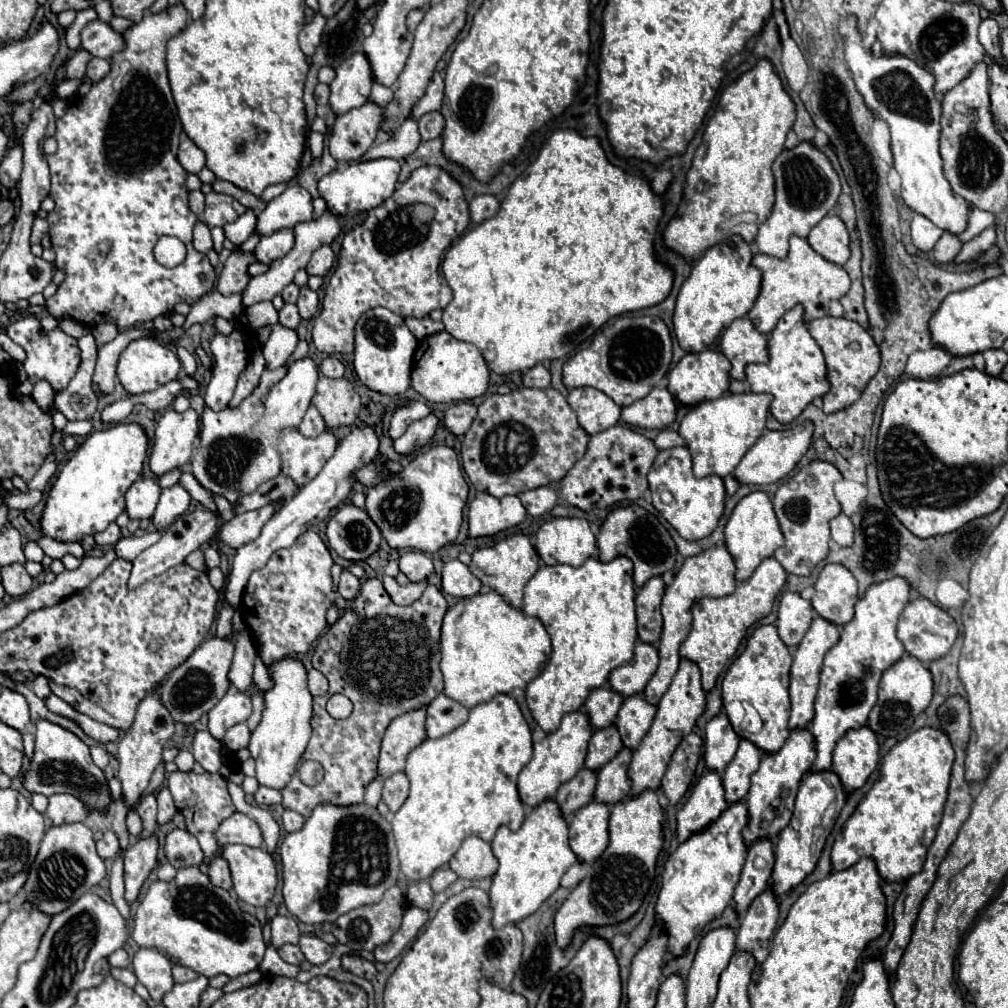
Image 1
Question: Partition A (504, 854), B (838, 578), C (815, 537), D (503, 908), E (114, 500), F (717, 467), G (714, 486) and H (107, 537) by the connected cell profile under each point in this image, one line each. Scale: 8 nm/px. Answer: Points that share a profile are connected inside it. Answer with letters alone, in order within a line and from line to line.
A D
B
C
E
F
G
H

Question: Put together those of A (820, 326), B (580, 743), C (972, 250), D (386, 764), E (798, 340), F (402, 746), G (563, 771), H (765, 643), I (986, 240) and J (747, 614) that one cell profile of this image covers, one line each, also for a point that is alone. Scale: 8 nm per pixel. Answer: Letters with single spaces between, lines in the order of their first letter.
A
B G
C I
D F
E
H
J

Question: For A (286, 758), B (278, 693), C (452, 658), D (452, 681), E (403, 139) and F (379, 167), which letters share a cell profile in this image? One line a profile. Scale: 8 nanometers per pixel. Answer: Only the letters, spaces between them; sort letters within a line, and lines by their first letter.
A B
C D
E
F

